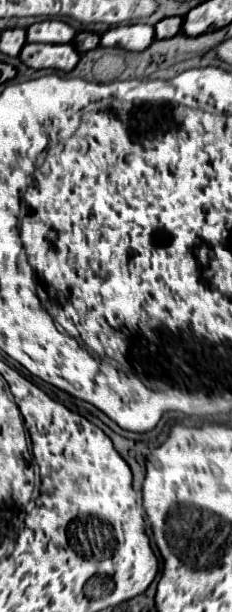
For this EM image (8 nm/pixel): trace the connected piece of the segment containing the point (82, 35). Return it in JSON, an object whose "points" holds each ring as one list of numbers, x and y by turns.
{"points":[[79,31,77,37,73,39,73,47,77,49,77,53,85,53,89,49,99,47,99,35,91,33,91,31]]}

